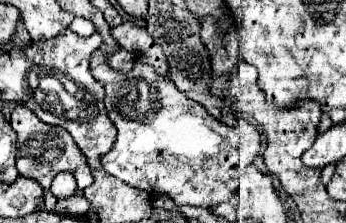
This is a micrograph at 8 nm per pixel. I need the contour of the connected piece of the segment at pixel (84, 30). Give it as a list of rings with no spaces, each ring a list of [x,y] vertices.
[[[79,17],[73,19],[73,23],[69,25],[69,29],[71,29],[73,33],[81,35],[81,37],[87,37],[87,35],[93,33],[93,25],[91,25],[89,21],[85,21],[85,19],[79,19]]]

